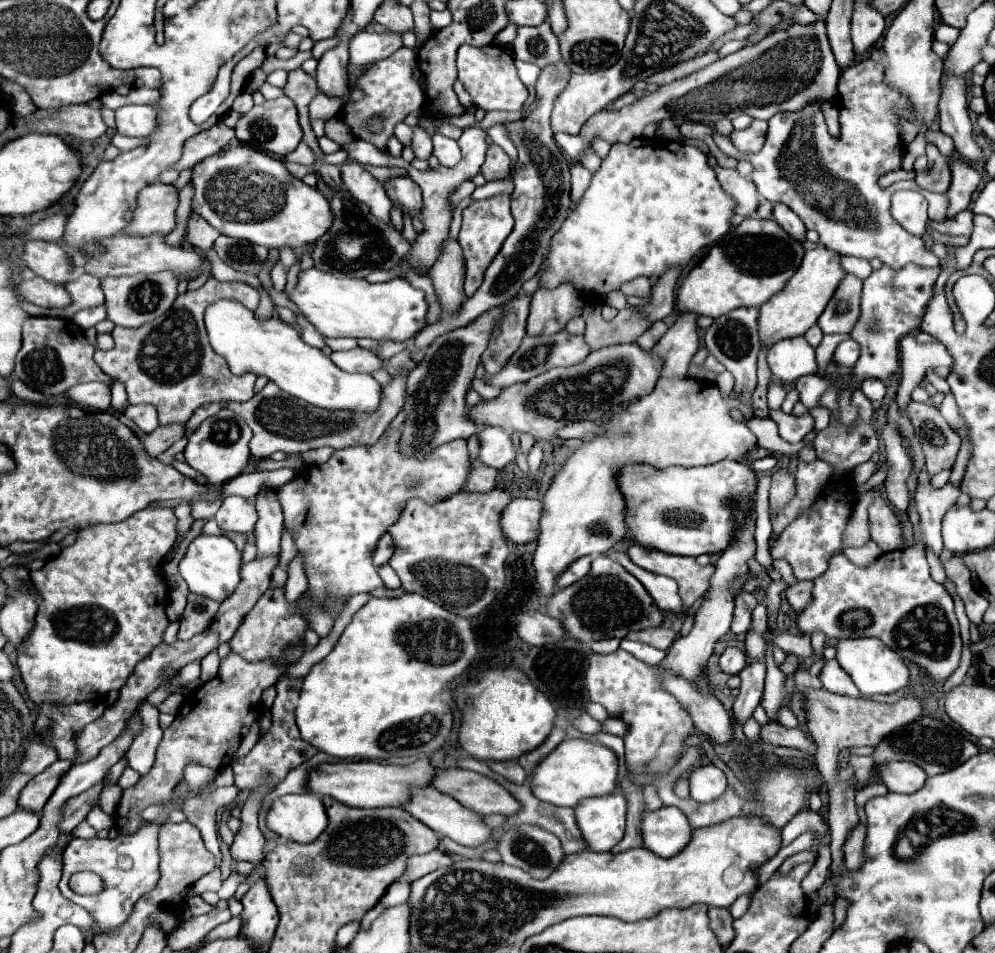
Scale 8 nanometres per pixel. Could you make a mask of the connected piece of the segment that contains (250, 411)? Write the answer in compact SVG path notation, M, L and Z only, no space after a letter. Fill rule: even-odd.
M406 374L404 376L394 376L390 386L384 388L384 398L380 402L380 408L372 416L352 416L352 412L326 412L320 408L312 408L310 404L304 404L302 400L296 400L294 396L288 396L282 392L272 380L254 394L252 400L248 402L228 402L226 408L236 412L246 420L246 424L252 428L252 440L250 440L250 452L256 458L270 458L272 452L306 452L312 448L320 446L330 446L334 450L338 448L348 448L348 446L372 446L380 440L384 434L386 426L396 418L396 414L404 406L404 384L406 384Z

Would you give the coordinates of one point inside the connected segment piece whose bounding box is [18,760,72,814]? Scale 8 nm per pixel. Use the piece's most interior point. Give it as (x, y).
(36, 794)

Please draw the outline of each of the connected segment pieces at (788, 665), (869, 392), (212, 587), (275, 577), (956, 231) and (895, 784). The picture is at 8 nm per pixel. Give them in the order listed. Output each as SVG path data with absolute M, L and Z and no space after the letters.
M788 654L788 656L786 656L786 660L780 664L780 670L784 672L784 678L786 678L786 680L790 680L790 678L794 676L794 672L798 670L798 666L800 666L800 660L798 660L798 656L794 656L794 654Z
M868 378L864 380L864 384L860 386L860 390L866 394L868 400L872 402L880 402L884 396L886 396L886 386L882 380L874 380L874 378Z
M198 536L196 540L190 542L188 552L180 562L180 576L186 580L190 592L222 602L238 586L240 566L242 566L242 552L228 536Z
M279 564L272 573L271 576L271 588L283 588L288 578L287 568L284 568L281 564Z
M964 210L960 214L956 214L954 218L948 218L944 222L930 222L930 226L942 234L950 234L950 236L970 236L974 222L972 222L974 214L970 210Z
M890 762L878 768L882 782L890 788L890 792L912 794L926 784L926 772L912 762Z

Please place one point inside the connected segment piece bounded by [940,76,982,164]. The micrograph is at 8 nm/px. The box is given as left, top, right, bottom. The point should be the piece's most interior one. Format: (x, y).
(954, 120)

